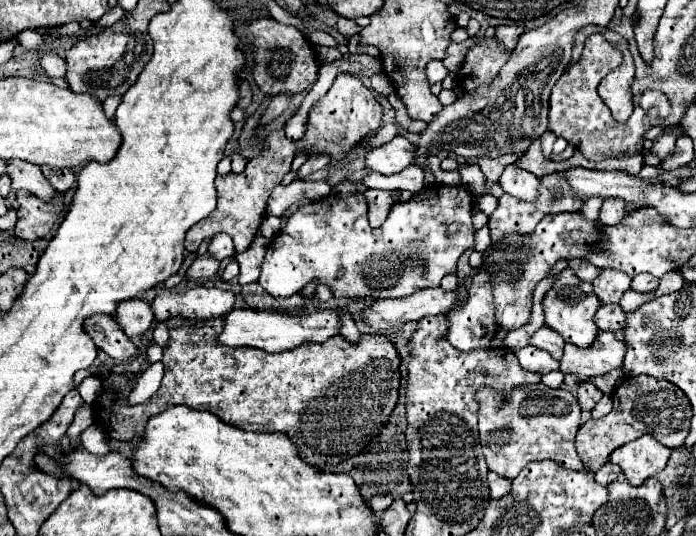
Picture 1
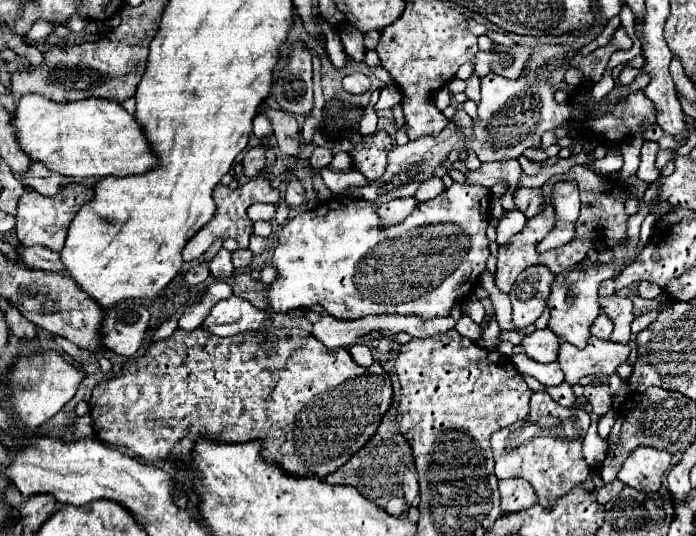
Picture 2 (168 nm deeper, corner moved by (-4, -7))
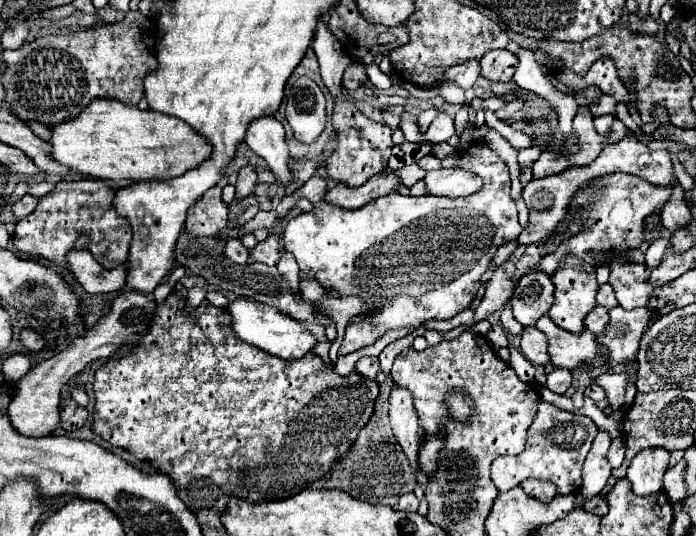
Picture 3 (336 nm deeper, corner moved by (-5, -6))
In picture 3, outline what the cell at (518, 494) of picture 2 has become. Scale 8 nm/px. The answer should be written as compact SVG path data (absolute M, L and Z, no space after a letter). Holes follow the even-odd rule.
M524 480L520 484L524 488L524 492L540 502L550 502L556 496L556 486L552 482L546 480Z

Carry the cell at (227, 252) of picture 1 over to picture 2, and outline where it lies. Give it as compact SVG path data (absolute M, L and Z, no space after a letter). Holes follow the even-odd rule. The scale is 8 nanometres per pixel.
M237 249L233 251L233 267L235 269L245 269L251 263L253 253L249 249Z

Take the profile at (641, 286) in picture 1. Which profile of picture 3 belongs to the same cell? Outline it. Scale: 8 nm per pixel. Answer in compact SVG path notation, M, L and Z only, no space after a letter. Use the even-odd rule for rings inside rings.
M628 263L611 265L608 284L616 292L616 300L626 310L648 306L652 286L648 282L650 268L645 263Z

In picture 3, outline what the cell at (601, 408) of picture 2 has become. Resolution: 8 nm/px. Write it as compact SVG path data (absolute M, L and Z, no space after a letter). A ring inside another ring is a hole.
M610 372L608 374L600 374L596 378L596 384L606 390L606 400L610 402L610 406L614 410L618 410L624 404L628 380L630 380L628 374L610 374Z

